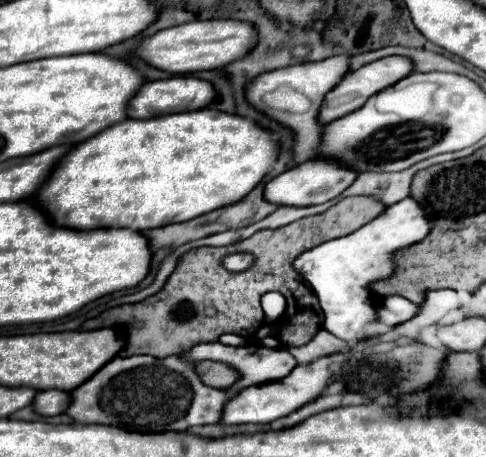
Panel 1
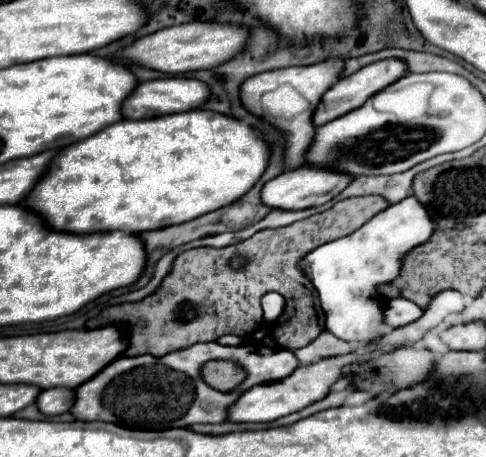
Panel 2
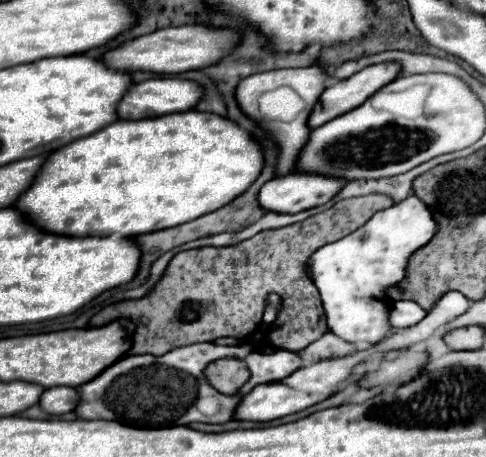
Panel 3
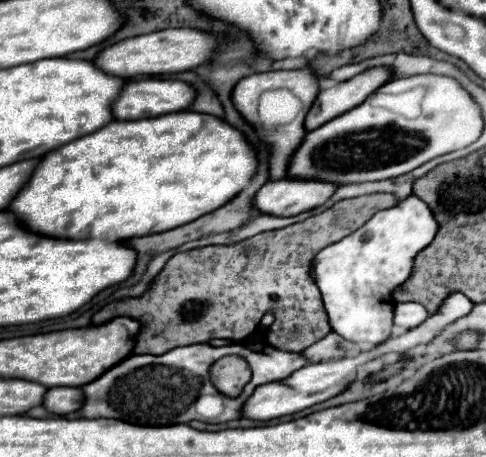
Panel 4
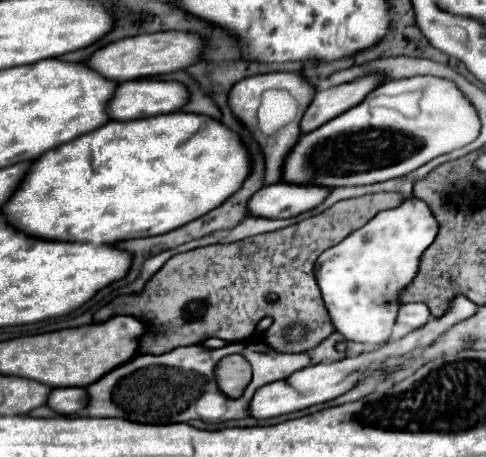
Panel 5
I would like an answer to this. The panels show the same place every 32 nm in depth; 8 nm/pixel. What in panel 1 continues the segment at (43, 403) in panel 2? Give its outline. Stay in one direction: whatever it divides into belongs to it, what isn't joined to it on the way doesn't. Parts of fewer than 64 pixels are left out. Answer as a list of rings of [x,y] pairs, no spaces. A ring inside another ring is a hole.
[[[42,390],[42,392],[36,394],[36,400],[32,402],[32,406],[42,416],[56,416],[56,414],[66,412],[70,402],[72,402],[70,392],[64,392],[64,390]]]

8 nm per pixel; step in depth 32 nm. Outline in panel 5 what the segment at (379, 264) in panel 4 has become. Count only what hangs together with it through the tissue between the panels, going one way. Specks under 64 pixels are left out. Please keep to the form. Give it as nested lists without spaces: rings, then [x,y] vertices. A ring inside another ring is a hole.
[[[408,198],[398,208],[376,214],[366,226],[320,254],[316,280],[332,324],[342,336],[374,346],[390,340],[402,304],[400,292],[416,278],[420,256],[434,242],[436,232],[438,222],[430,208],[418,198]]]

